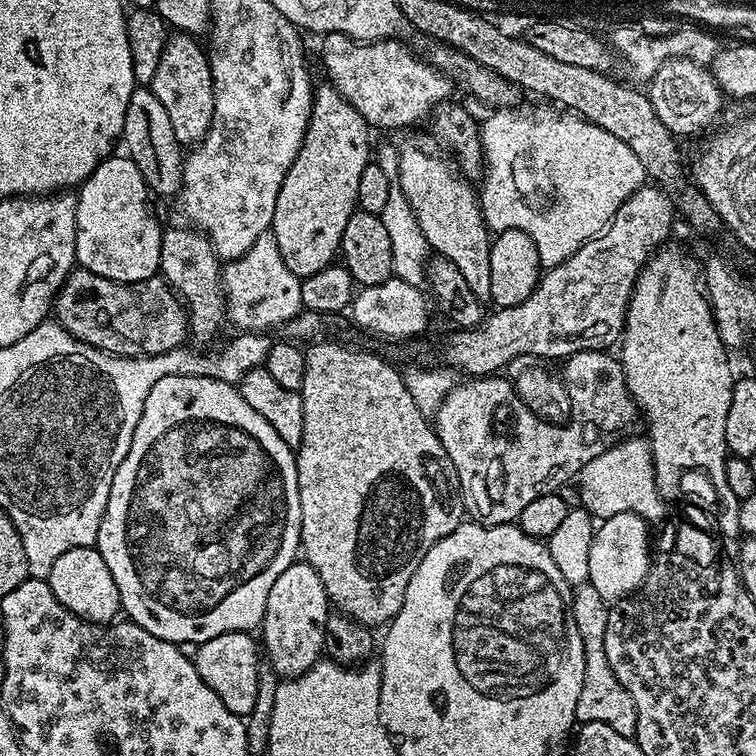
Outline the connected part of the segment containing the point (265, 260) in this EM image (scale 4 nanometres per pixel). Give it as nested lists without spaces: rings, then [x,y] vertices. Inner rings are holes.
[[[271,231],[260,235],[258,242],[246,250],[237,260],[229,260],[222,268],[224,285],[224,306],[229,321],[237,324],[237,329],[248,334],[264,334],[267,328],[287,325],[295,319],[304,308],[301,277],[290,274],[286,262],[282,262],[282,254],[278,254],[278,242]]]

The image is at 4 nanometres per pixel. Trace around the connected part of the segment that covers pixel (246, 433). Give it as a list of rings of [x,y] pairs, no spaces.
[[[199,374],[162,378],[154,382],[146,398],[146,406],[142,406],[142,418],[138,418],[130,450],[126,450],[126,458],[122,458],[122,466],[118,466],[114,474],[95,547],[102,554],[102,562],[110,566],[110,574],[114,574],[114,586],[118,586],[123,615],[131,623],[142,626],[142,630],[154,634],[154,638],[177,646],[199,646],[210,638],[218,638],[218,634],[251,633],[252,628],[261,627],[266,598],[270,598],[270,586],[274,586],[278,574],[289,568],[301,551],[300,487],[295,451],[286,446],[286,442],[278,438],[278,430],[274,430],[274,426],[270,426],[270,422],[266,422],[266,418],[262,418],[262,414],[258,414],[250,402],[246,402],[246,398],[242,398],[239,387]]]

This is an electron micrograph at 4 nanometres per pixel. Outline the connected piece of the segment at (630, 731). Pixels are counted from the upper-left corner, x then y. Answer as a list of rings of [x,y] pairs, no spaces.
[[[592,584],[575,585],[572,594],[572,613],[574,622],[578,626],[578,634],[582,634],[584,647],[584,677],[582,678],[582,694],[578,694],[576,719],[580,724],[602,722],[618,730],[618,734],[635,737],[634,698],[630,698],[626,686],[622,686],[622,682],[614,678],[614,670],[610,670],[610,661],[606,658],[606,622],[609,607],[609,601],[604,600],[602,594],[598,594],[598,590],[594,590]]]

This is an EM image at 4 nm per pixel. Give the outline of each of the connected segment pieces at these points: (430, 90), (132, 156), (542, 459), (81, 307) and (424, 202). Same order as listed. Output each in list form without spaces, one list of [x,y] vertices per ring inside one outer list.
[[[332,34],[323,37],[324,45],[320,48],[320,56],[324,59],[324,72],[333,86],[348,97],[350,106],[362,114],[373,129],[376,128],[408,128],[412,123],[424,119],[429,115],[430,109],[435,110],[449,99],[448,96],[454,87],[453,81],[439,68],[430,67],[429,61],[415,56],[410,49],[396,38],[389,38],[379,42],[361,42],[359,40],[341,39],[336,44],[337,37]]]
[[[137,86],[132,89],[130,102],[126,102],[126,122],[122,137],[122,148],[129,160],[138,166],[142,178],[148,183],[148,191],[153,197],[172,196],[179,193],[184,173],[182,145],[170,126],[170,117],[162,102],[153,94],[151,87]]]
[[[608,350],[579,352],[578,354],[567,357],[567,359],[563,361],[562,367],[564,367],[564,372],[562,371],[562,379],[564,385],[568,388],[570,406],[572,407],[571,415],[564,423],[546,420],[534,410],[530,410],[526,406],[526,402],[522,402],[522,398],[517,394],[515,383],[513,383],[511,379],[503,380],[503,375],[500,374],[465,379],[463,381],[465,384],[457,383],[445,394],[444,401],[442,401],[440,407],[437,408],[434,413],[436,436],[442,442],[442,446],[446,450],[446,454],[450,458],[450,462],[456,471],[456,482],[460,489],[460,499],[464,502],[465,513],[467,513],[475,523],[487,526],[489,524],[511,524],[519,521],[522,510],[526,510],[526,506],[530,506],[530,502],[534,502],[534,498],[538,498],[549,491],[551,484],[548,483],[551,482],[552,475],[554,475],[559,468],[562,479],[575,481],[577,477],[579,477],[581,470],[586,466],[586,462],[598,458],[598,454],[610,450],[615,444],[620,443],[621,440],[625,439],[625,437],[631,433],[628,431],[635,426],[636,420],[638,424],[636,400],[632,397],[630,390],[626,386],[626,378],[624,377],[624,371],[622,370],[619,359],[617,359],[613,353],[611,356],[610,353],[611,351]]]
[[[77,266],[69,278],[74,320],[68,332],[74,338],[113,356],[162,354],[181,347],[187,341],[184,339],[189,339],[188,309],[163,276],[157,274],[133,284],[123,284]]]
[[[406,143],[398,152],[398,174],[401,188],[416,216],[421,232],[429,247],[439,256],[448,259],[461,272],[477,300],[483,304],[491,301],[490,248],[491,237],[479,197],[470,186],[471,181],[464,177],[457,165],[449,158],[442,157],[416,143]]]

